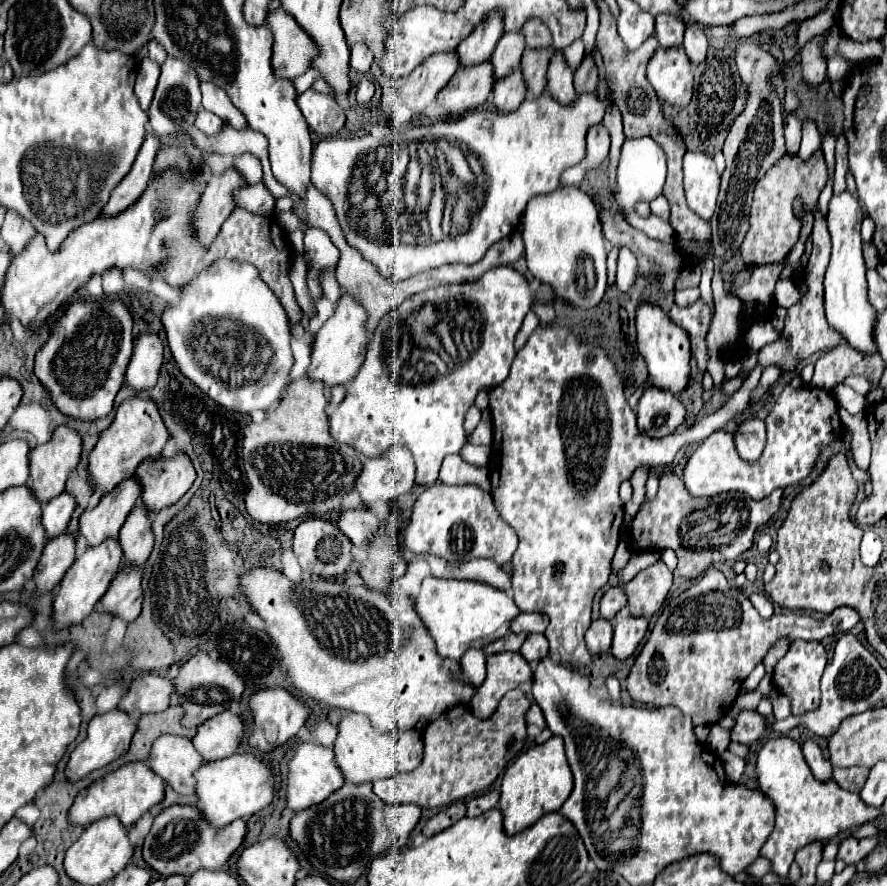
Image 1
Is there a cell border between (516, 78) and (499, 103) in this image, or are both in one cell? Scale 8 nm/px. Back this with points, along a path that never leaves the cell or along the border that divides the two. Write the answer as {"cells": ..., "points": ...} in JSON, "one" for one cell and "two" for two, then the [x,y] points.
{"cells":"one","points":[[502,97]]}

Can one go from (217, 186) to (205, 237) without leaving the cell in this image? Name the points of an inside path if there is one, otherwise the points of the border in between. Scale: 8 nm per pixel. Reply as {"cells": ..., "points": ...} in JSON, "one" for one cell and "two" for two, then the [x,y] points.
{"cells":"one","points":[[207,211]]}

